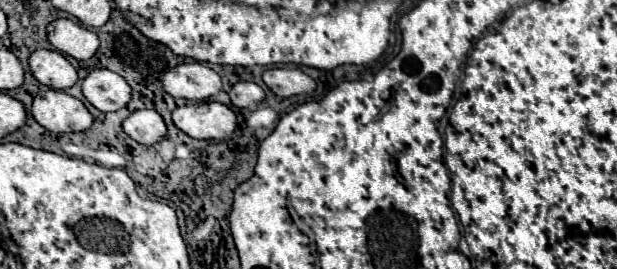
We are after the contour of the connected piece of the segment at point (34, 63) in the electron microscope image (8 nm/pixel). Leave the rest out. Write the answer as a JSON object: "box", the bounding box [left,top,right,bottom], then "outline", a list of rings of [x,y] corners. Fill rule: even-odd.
{"box":[28,50,78,90],"outline":[[[36,50],[28,58],[28,66],[32,76],[54,90],[66,90],[76,84],[78,74],[76,68],[66,60],[64,54],[56,50]]]}

